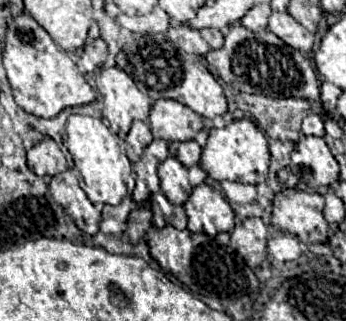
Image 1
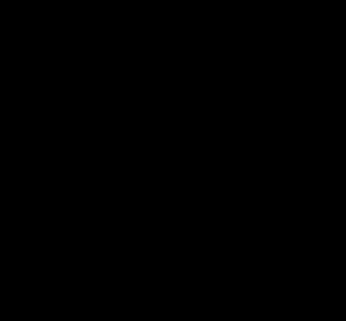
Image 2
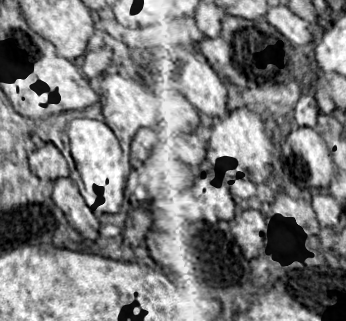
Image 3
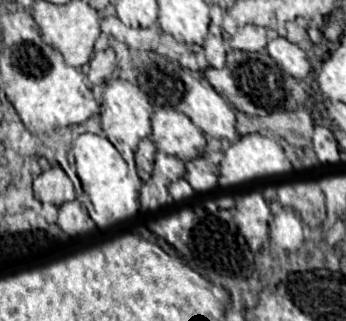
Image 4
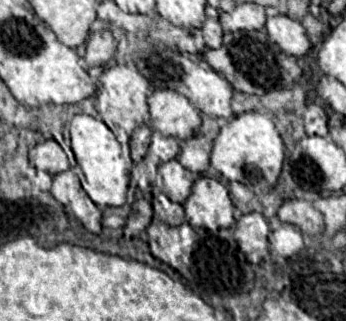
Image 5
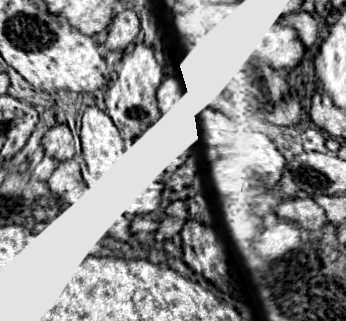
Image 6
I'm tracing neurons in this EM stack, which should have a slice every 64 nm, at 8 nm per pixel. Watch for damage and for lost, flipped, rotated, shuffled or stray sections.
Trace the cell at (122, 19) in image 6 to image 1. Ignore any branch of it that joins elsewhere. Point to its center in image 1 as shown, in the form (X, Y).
(95, 54)

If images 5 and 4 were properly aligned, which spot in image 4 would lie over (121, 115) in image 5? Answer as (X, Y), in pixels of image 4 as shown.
(124, 130)

